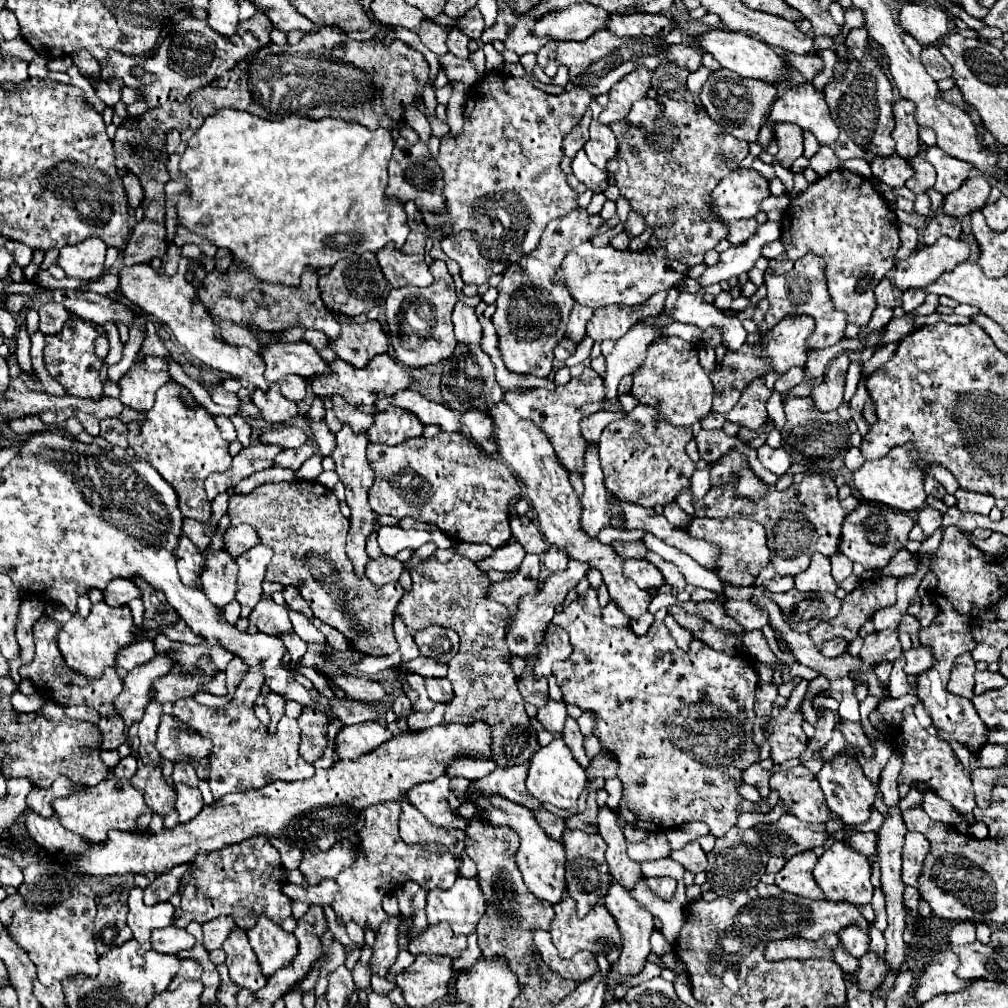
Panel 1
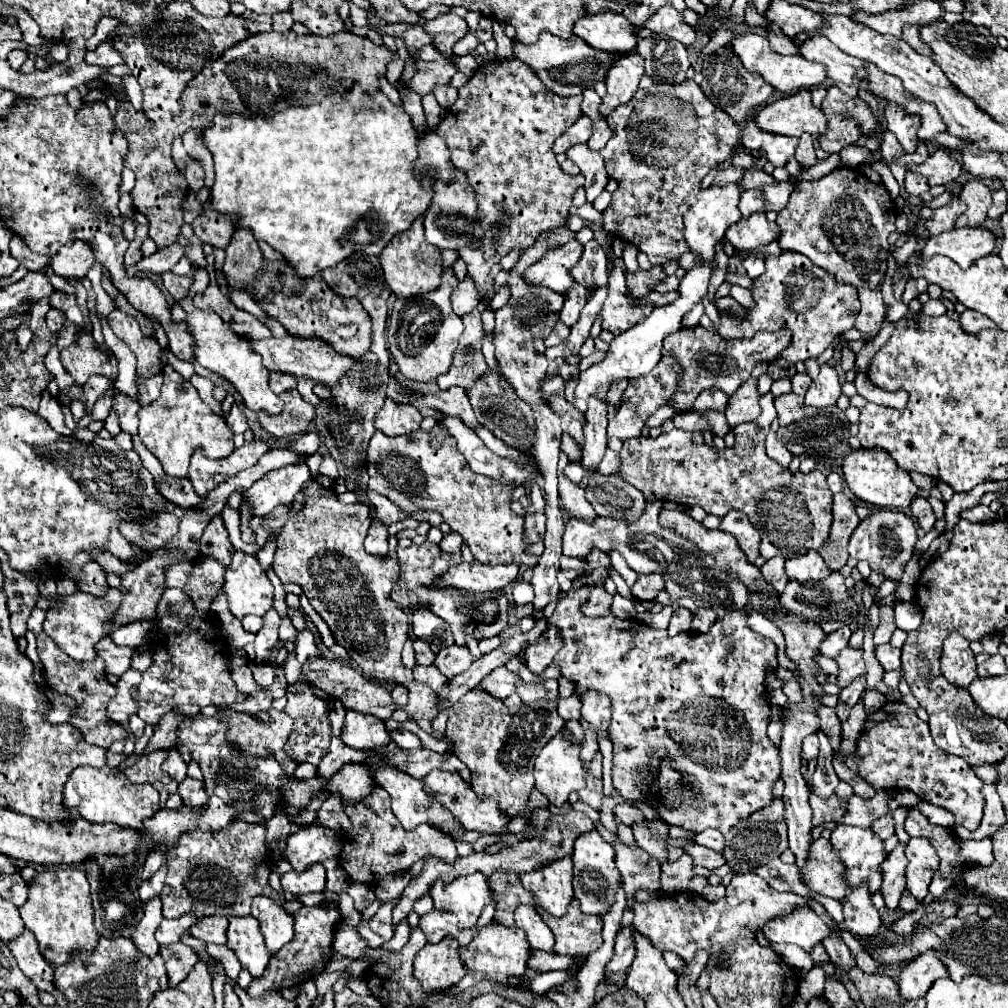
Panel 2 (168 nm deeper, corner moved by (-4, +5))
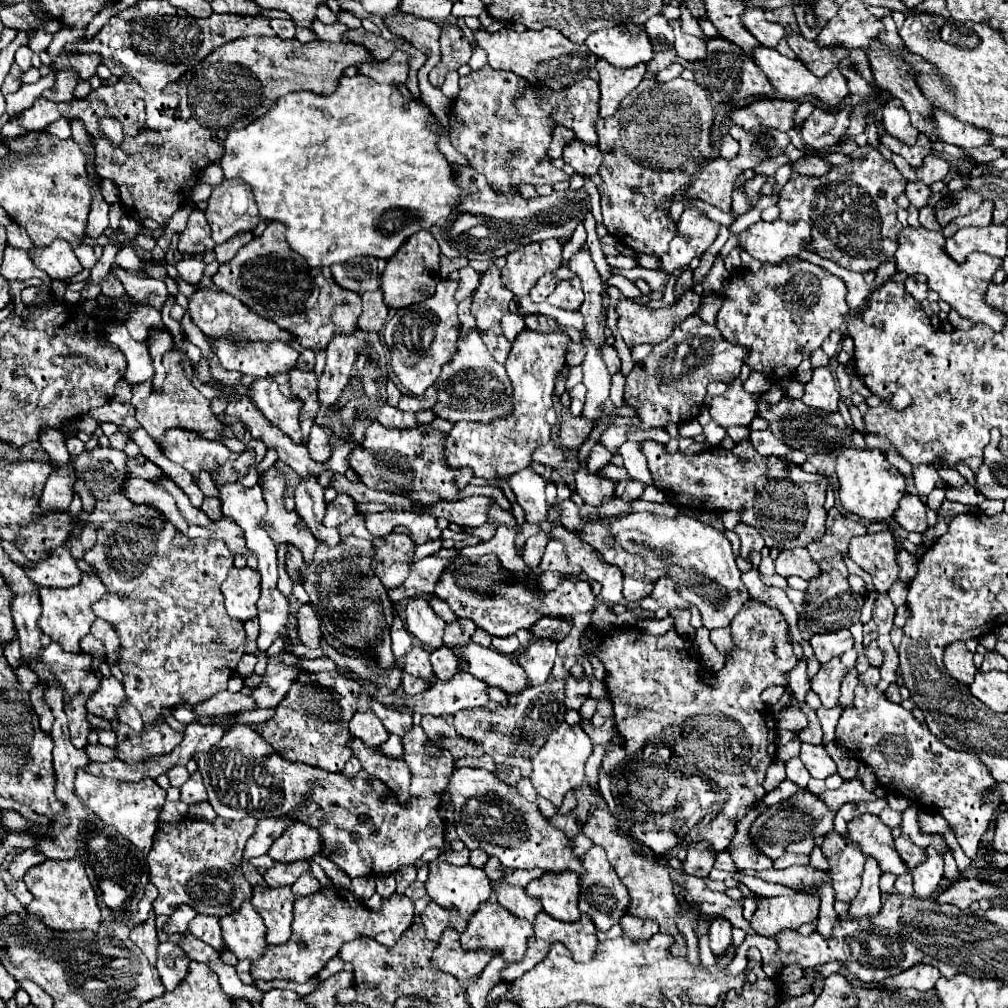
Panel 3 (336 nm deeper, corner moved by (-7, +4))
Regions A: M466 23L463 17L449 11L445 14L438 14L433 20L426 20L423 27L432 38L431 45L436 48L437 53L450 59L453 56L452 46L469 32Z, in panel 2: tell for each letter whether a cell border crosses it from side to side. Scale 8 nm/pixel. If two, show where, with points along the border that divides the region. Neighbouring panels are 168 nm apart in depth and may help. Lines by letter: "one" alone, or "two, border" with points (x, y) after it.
A: one

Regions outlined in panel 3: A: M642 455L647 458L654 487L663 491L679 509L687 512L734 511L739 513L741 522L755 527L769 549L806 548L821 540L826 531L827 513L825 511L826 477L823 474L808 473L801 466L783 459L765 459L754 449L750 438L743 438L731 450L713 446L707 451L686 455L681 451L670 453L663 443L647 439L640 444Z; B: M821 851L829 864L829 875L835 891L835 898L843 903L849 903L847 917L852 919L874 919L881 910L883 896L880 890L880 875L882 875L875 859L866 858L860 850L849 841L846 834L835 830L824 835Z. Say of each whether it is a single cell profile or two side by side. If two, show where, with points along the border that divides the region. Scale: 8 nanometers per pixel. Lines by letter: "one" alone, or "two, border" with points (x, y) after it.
A: one
B: two, border (866, 858), (863, 863), (861, 882), (850, 904)

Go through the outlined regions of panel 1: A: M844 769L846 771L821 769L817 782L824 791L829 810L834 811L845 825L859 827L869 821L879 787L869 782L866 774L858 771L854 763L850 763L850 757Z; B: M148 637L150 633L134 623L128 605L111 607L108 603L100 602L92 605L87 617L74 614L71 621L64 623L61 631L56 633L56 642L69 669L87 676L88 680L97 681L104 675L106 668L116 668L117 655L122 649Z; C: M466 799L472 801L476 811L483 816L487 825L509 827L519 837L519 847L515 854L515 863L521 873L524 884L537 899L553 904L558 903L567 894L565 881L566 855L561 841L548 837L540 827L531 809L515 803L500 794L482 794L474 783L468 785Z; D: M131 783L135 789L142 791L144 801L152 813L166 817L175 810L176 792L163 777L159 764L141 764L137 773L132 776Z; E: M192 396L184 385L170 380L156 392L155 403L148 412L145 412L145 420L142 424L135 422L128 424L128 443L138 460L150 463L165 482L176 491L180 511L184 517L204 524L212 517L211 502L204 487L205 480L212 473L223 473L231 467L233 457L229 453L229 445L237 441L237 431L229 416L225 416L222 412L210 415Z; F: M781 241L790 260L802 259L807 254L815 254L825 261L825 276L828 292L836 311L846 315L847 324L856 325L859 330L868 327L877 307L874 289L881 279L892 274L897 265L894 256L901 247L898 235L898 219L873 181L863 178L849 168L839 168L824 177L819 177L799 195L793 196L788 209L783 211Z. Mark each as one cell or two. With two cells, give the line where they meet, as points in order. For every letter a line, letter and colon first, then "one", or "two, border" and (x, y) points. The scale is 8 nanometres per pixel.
A: one
B: one
C: one
D: one
E: two, border (214, 415), (213, 418), (221, 436), (229, 444)
F: one

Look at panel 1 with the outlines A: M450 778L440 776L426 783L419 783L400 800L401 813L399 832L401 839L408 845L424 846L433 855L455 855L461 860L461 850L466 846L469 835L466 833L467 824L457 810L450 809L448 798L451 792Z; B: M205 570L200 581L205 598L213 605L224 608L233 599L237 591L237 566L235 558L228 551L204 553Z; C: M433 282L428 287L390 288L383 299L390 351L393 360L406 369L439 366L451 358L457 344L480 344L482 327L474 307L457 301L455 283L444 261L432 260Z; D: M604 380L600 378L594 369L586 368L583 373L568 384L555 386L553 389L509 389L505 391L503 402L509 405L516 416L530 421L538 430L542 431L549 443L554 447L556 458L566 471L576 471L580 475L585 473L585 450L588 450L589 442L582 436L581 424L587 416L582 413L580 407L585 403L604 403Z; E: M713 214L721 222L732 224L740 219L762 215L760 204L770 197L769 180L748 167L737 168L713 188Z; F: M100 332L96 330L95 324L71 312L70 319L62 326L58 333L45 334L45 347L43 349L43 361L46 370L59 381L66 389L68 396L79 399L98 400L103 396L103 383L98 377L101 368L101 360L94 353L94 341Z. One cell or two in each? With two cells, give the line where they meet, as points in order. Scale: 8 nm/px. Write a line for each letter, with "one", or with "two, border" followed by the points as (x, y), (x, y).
A: two, border (404, 796), (432, 824), (464, 830)
B: one
C: two, border (457, 301), (452, 308), (450, 317), (457, 343)
D: one
E: one
F: one

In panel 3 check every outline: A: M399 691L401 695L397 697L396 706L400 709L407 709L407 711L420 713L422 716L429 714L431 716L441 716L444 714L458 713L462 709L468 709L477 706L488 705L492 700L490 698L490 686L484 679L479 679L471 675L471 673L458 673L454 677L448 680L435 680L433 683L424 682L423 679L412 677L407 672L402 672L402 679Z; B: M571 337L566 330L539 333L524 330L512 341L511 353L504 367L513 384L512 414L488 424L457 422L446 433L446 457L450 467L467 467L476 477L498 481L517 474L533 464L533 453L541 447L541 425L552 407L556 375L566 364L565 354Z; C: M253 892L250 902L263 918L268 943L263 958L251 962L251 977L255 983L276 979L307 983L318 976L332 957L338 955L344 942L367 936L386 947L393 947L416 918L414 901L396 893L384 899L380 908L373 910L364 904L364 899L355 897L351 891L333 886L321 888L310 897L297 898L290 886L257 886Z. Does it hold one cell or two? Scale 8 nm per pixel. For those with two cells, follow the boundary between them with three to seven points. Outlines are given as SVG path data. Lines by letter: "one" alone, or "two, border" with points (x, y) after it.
A: two, border (431, 683), (424, 690), (416, 694), (403, 694)
B: one
C: two, border (295, 897), (289, 938), (278, 945), (268, 945)

